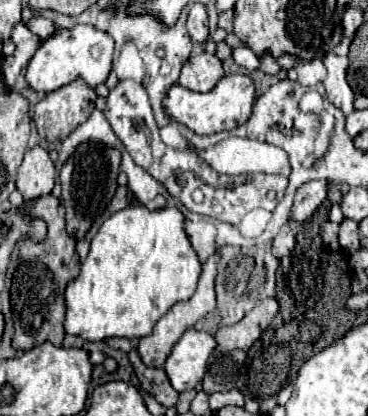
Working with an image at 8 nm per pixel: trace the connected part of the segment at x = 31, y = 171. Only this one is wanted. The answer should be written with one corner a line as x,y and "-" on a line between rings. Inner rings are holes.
37,145
25,153
23,163
19,165
17,189
23,193
25,201
31,201
51,193
55,185
55,177
57,177
57,169
53,161
49,159
47,151

